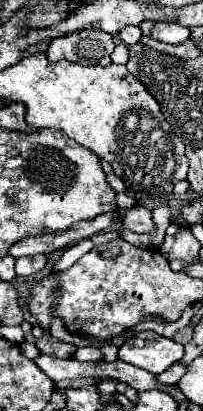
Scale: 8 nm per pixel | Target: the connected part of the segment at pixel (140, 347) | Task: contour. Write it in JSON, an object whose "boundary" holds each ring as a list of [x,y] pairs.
{"boundary":[[[152,330],[143,331],[136,334],[130,344],[119,348],[119,358],[151,374],[159,374],[183,358],[183,344]]]}

